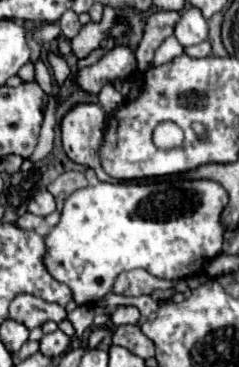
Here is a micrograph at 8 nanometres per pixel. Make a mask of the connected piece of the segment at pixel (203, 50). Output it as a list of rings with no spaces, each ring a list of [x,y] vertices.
[[[206,40],[206,42],[200,42],[200,44],[196,44],[196,46],[186,48],[186,54],[188,54],[188,56],[194,56],[194,58],[210,56],[210,52],[212,52],[212,44],[210,44],[208,40]]]

